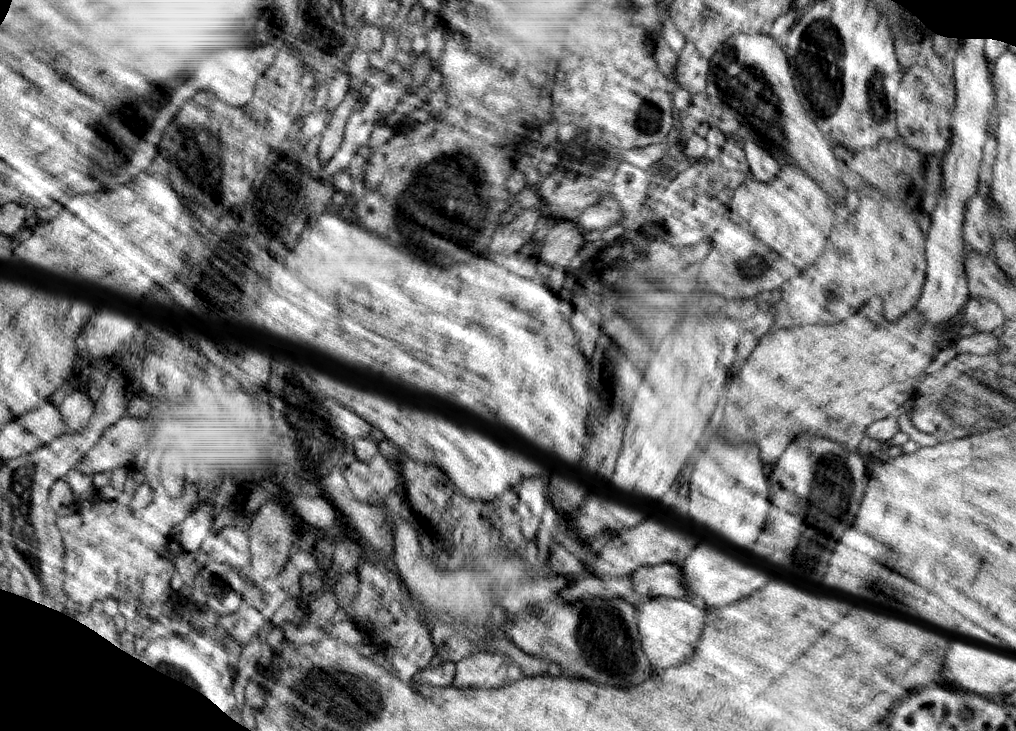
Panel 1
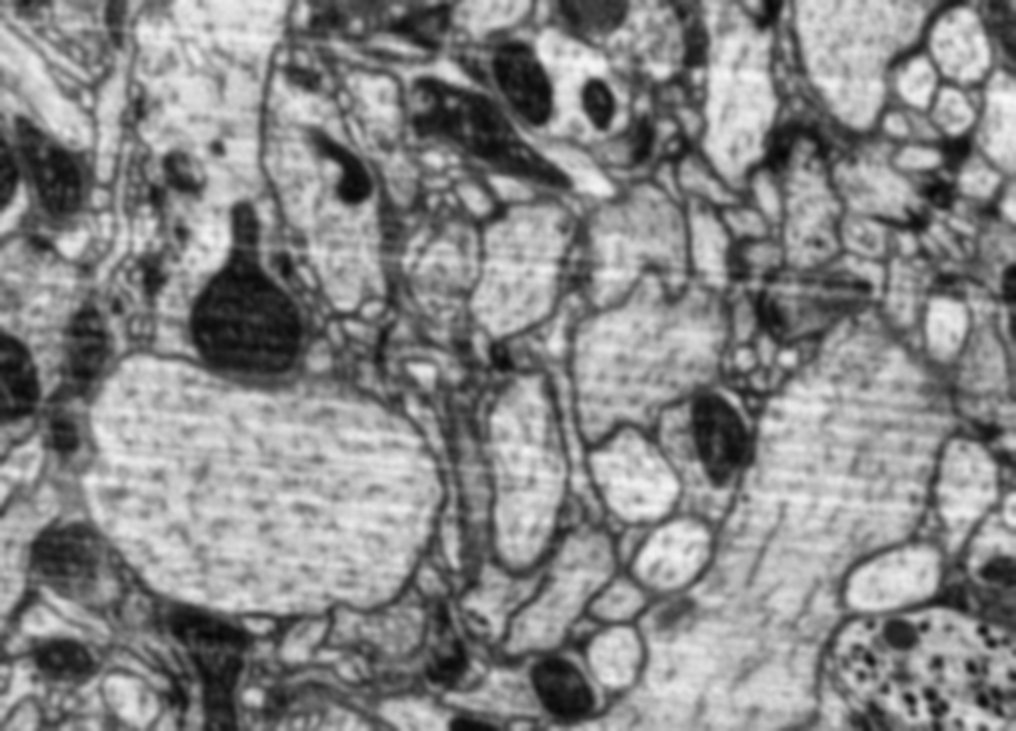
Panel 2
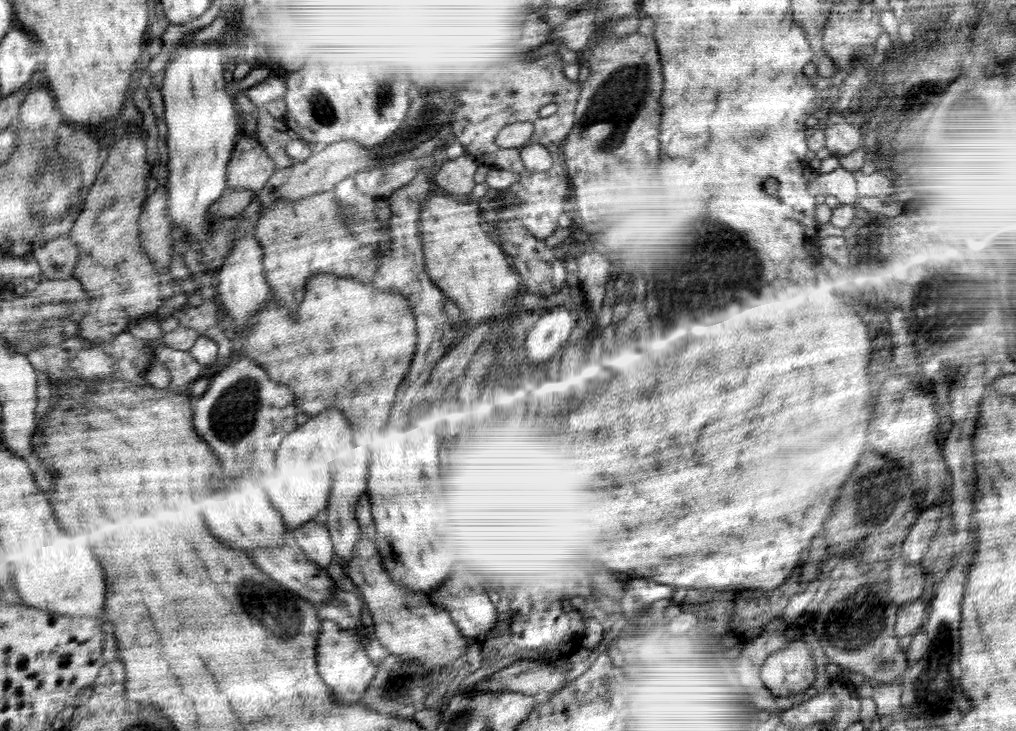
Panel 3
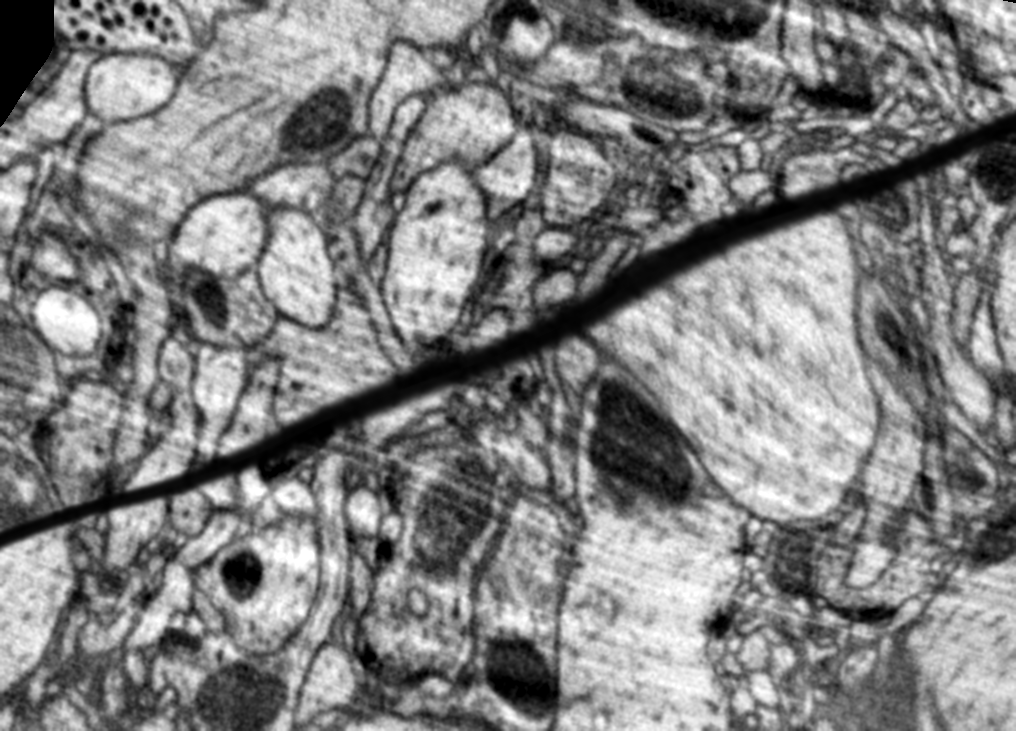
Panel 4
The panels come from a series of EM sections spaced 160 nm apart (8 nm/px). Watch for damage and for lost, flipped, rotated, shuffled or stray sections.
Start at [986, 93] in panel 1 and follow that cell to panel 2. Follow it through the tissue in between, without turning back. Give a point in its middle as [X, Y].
[710, 240]

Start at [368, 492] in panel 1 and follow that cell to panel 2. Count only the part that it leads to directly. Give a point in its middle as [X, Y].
[296, 650]

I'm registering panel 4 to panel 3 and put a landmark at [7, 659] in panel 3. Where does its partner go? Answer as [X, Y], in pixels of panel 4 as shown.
[88, 7]

